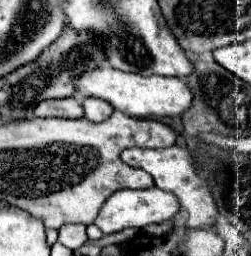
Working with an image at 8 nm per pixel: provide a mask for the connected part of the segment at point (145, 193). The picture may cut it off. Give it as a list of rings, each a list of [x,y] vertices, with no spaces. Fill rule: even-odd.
[[[157,186],[153,188],[143,188],[143,190],[119,190],[117,194],[109,196],[109,200],[105,202],[105,206],[101,208],[99,216],[95,218],[95,226],[99,226],[99,230],[103,234],[113,234],[125,228],[145,228],[149,224],[161,224],[171,220],[179,210],[179,200],[177,196],[173,196],[171,192],[165,192]]]

